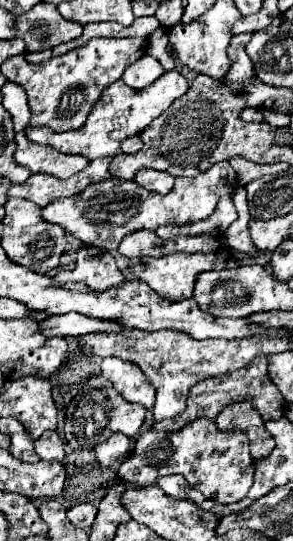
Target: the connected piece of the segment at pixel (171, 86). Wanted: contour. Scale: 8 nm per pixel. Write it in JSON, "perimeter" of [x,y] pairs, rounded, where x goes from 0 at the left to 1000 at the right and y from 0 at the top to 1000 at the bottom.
{"perimeter":[[[601,129],[560,133],[498,166],[451,166],[416,148],[396,148],[389,155],[375,155],[348,166],[341,185],[307,203],[300,222],[287,226],[280,237],[239,240],[239,244],[184,244],[164,233],[96,233],[82,240],[82,248],[116,266],[177,270],[177,274],[205,277],[212,285],[273,285],[273,288],[294,288],[300,296],[334,292],[334,288],[389,288],[403,281],[416,255],[478,248],[526,218],[539,218],[539,211],[553,211],[601,181],[614,181],[635,163],[642,163],[635,144]]]}

